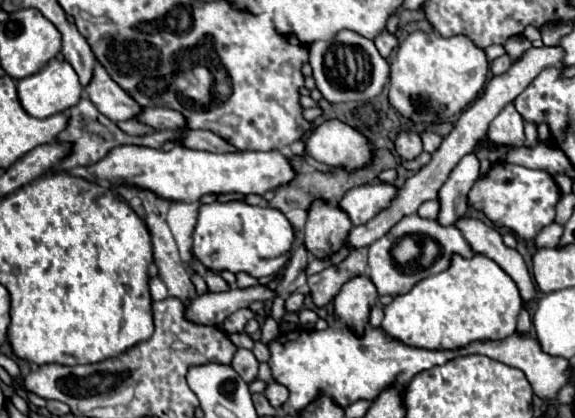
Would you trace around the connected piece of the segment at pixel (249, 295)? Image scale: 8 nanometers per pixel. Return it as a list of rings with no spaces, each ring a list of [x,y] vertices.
[[[231,286],[225,294],[203,294],[191,300],[191,304],[185,310],[185,318],[193,324],[205,324],[205,326],[221,326],[223,320],[233,314],[239,308],[247,308],[255,300],[271,300],[273,292],[265,286],[253,286],[239,290],[237,286]]]

